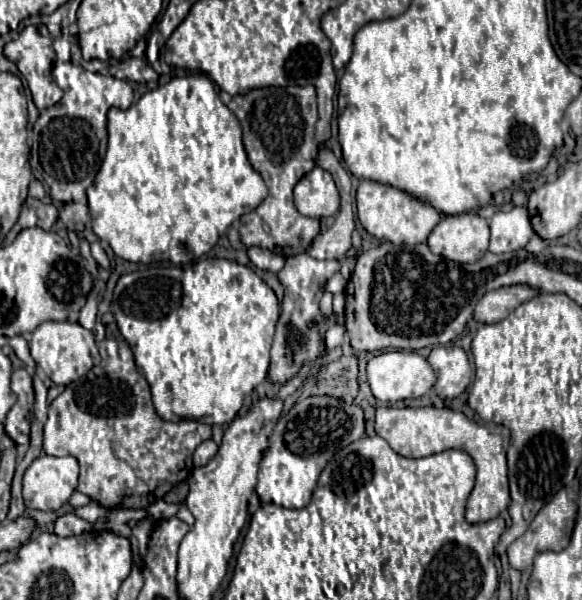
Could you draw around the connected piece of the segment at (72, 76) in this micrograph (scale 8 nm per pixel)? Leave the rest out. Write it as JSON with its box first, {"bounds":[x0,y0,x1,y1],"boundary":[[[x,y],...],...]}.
{"bounds":[36,62,132,202],"boundary":[[[58,62],[52,70],[56,84],[62,88],[64,96],[58,104],[48,108],[44,116],[38,118],[36,128],[38,128],[38,144],[40,144],[40,164],[42,164],[42,178],[50,188],[50,198],[56,202],[80,202],[86,198],[86,188],[94,182],[100,164],[106,154],[106,114],[112,106],[116,108],[128,108],[132,104],[132,88],[124,80],[116,80],[114,76],[102,76],[96,72],[88,72],[82,66],[76,66],[72,62]]]}

